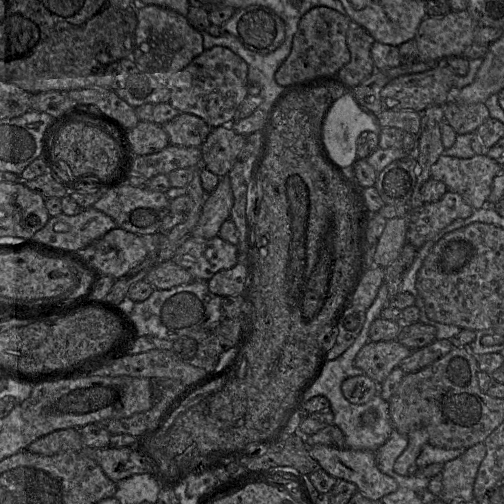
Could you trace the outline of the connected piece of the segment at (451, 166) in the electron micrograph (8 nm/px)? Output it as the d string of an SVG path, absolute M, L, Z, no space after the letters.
M486 153L461 159L442 154L430 169L430 177L458 193L474 210L488 204L495 176L502 166Z

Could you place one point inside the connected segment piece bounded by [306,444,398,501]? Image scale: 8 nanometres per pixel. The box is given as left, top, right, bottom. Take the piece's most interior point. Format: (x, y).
(359, 467)

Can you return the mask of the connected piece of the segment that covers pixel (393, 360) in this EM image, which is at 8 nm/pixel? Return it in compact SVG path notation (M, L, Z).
M397 340L368 341L357 353L354 365L377 384L381 384L412 350Z

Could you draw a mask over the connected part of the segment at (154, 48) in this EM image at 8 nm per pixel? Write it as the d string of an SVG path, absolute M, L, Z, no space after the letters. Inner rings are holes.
M140 5L137 20L135 49L131 58L142 71L151 74L161 83L169 83L174 74L205 50L201 32L193 28L186 17L171 9Z

